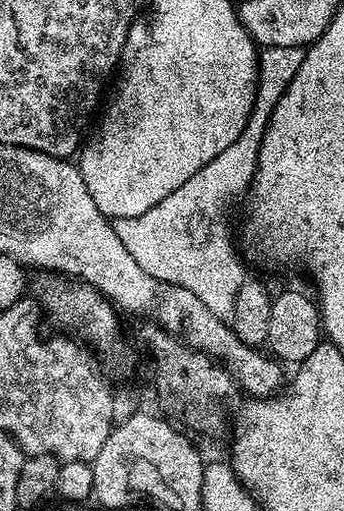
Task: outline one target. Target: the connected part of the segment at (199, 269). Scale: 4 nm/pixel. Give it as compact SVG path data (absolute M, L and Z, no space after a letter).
M300 46L264 47L257 60L257 95L253 101L253 111L239 140L223 148L211 164L203 164L191 180L175 188L171 196L159 200L155 208L147 208L143 216L119 218L113 222L115 236L119 236L123 248L131 252L135 264L139 264L147 276L187 288L187 292L199 296L199 300L203 300L203 304L207 304L207 308L211 308L211 312L220 318L228 319L232 315L235 292L239 292L247 280L245 266L237 255L237 246L233 243L233 234L225 219L225 209L236 198L244 199L252 187L259 160L259 144L269 126L271 112L275 112L275 104L279 104L291 80L295 80L295 72L299 72L304 56L305 50Z

